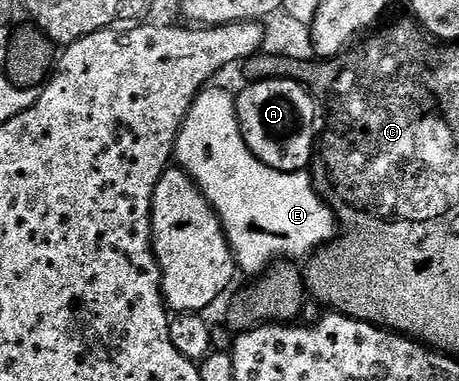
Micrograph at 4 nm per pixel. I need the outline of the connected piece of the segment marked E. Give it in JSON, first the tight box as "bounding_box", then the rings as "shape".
{"bounding_box":[174,87,336,278],"shape":[[[205,87],[196,97],[176,139],[174,160],[191,176],[200,187],[201,194],[212,203],[212,208],[219,214],[224,233],[228,236],[228,245],[232,247],[232,256],[236,259],[237,269],[243,275],[245,272],[252,276],[248,278],[256,278],[278,260],[303,261],[317,248],[336,239],[336,215],[328,207],[328,203],[320,199],[320,193],[307,171],[279,172],[263,164],[252,153],[250,146],[246,146],[242,138],[236,113],[236,96],[224,88],[216,87]]]}

